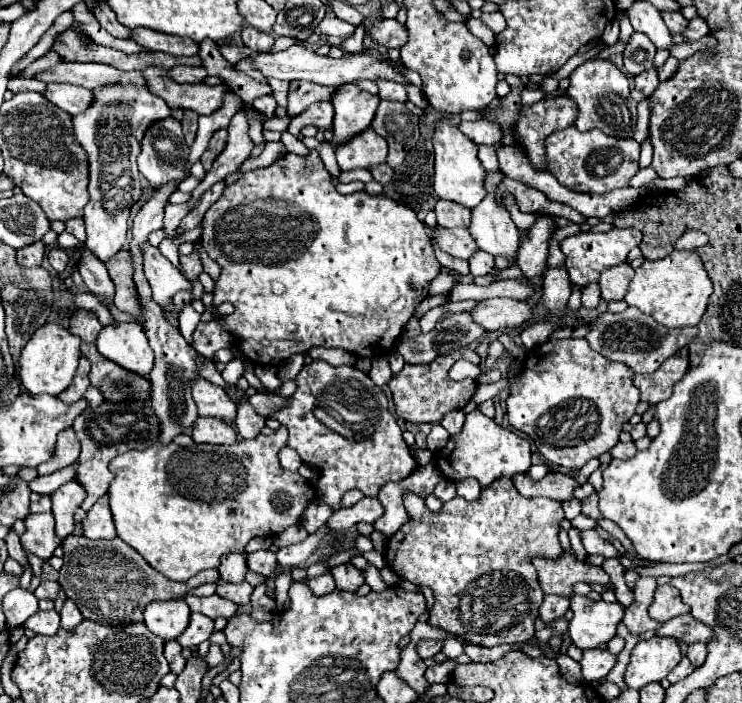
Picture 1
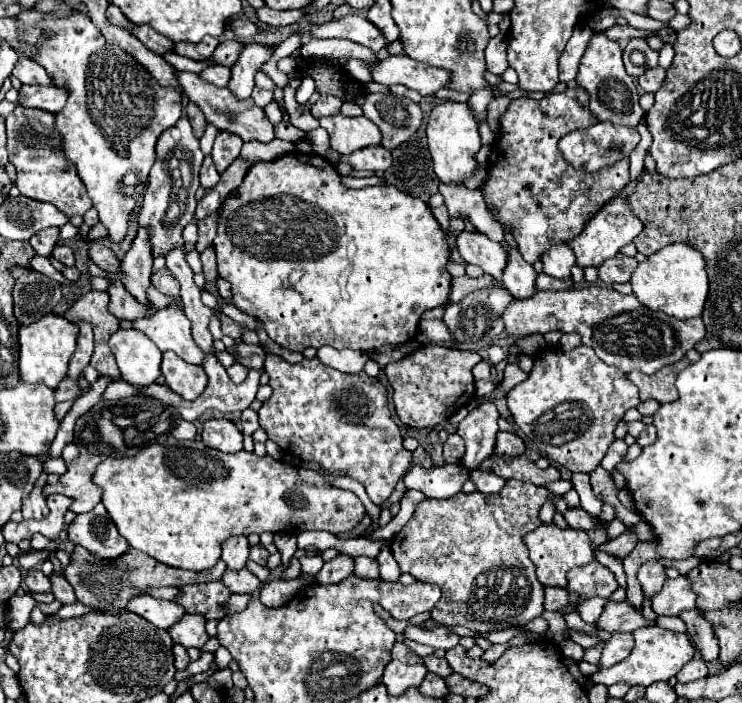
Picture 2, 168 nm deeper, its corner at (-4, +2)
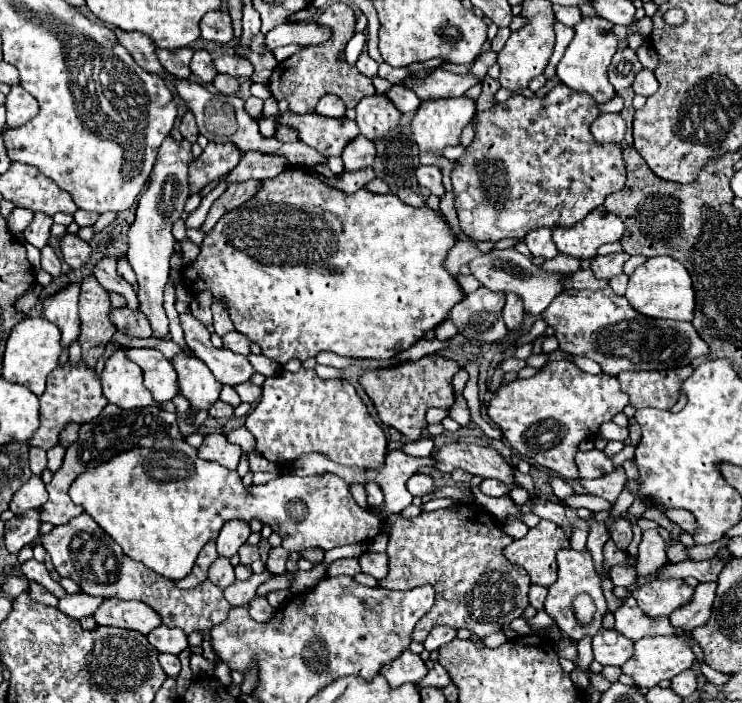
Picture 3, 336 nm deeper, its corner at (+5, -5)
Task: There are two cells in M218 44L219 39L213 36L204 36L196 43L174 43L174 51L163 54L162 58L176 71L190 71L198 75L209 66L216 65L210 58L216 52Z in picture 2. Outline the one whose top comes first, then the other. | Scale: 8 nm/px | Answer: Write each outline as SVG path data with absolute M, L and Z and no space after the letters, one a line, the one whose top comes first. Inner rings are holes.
M204 36L200 42L180 42L174 43L174 52L189 59L196 61L210 60L216 52L219 39L213 36Z
M167 52L167 54L163 54L162 58L171 64L173 68L176 68L176 71L190 71L194 72L194 74L199 74L203 72L204 69L209 68L209 66L216 65L215 61L204 60L204 61L196 61L193 59L189 59L183 56L179 56L176 52Z

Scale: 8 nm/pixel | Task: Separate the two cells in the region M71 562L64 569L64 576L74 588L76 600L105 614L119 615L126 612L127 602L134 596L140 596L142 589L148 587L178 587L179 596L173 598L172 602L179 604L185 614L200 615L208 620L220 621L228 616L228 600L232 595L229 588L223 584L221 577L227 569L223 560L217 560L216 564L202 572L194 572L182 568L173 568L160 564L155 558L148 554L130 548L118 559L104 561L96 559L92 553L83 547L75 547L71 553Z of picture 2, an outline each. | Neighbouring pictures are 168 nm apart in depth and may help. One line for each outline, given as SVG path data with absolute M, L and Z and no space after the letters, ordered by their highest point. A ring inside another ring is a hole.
M75 547L70 557L71 562L64 569L64 576L74 588L76 600L87 607L94 608L94 611L112 615L126 612L127 602L131 601L134 596L140 596L142 589L161 586L180 587L221 580L227 569L222 559L217 560L213 567L203 569L202 572L173 568L166 564L160 564L155 558L151 558L148 554L135 550L135 548L130 548L127 553L123 553L123 556L111 561L96 559L83 547Z
M221 580L178 587L179 596L172 602L179 604L185 614L200 615L208 620L220 621L228 616L228 600L232 595Z

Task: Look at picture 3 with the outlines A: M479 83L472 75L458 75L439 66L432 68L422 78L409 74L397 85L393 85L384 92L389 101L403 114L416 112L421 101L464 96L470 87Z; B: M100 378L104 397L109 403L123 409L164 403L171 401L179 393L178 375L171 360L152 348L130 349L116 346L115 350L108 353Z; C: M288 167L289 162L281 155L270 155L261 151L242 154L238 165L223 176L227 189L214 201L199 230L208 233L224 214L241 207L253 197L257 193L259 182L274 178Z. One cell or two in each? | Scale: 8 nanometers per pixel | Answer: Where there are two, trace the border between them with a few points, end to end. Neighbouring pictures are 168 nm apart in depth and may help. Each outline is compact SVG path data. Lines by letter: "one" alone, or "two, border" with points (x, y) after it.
A: two, border (399, 83), (406, 89), (411, 90), (421, 100)
B: two, border (127, 348), (126, 355), (141, 369), (143, 385), (155, 403)
C: two, border (258, 182), (245, 180), (234, 182), (227, 186)

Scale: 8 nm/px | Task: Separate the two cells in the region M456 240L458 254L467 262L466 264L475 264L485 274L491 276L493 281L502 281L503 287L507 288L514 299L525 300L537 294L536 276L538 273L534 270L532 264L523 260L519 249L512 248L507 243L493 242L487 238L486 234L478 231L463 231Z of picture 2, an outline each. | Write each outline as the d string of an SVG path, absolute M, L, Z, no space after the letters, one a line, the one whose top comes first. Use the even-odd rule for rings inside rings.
M463 231L456 240L458 254L466 264L475 264L493 281L502 281L503 271L508 264L508 253L502 243L493 242L478 231Z
M502 243L508 253L508 264L502 275L503 287L507 288L516 300L532 298L537 294L536 276L532 264L523 260L519 249L512 248L507 243Z

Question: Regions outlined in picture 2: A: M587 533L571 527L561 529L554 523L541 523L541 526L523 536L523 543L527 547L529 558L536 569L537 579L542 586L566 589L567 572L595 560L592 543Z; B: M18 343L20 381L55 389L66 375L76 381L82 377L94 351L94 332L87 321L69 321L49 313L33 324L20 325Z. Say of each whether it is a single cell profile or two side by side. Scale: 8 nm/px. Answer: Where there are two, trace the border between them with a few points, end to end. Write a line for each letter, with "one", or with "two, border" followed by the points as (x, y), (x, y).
A: one
B: two, border (74, 321), (78, 332), (74, 352), (67, 364), (67, 374)

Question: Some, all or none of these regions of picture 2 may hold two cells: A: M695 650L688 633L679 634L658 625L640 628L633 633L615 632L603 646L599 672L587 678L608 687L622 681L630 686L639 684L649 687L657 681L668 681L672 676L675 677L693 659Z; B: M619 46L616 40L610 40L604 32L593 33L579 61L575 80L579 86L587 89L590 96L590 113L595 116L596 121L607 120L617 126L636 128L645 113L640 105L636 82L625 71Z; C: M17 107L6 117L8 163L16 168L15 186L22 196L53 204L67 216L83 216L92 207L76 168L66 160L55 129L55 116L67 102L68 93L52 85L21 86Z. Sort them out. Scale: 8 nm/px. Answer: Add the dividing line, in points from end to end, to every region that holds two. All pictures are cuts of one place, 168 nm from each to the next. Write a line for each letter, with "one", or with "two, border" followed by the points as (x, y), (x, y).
A: two, border (632, 633), (633, 646), (630, 654), (621, 661), (600, 669)
B: one
C: two, border (17, 104), (43, 109), (53, 114)

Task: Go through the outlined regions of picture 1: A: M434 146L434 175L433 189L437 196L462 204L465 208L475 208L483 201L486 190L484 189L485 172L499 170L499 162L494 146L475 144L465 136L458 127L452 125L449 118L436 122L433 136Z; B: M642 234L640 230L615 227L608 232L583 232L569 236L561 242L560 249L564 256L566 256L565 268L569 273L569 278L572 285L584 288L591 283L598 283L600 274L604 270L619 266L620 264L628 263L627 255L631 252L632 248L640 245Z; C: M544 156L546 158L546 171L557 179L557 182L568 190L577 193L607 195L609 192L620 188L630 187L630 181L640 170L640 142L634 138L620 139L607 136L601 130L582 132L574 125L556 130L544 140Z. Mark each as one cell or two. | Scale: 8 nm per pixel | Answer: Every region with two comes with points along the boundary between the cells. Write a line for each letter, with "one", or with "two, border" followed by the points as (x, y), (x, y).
A: two, border (477, 145), (476, 155), (486, 171)
B: one
C: one

